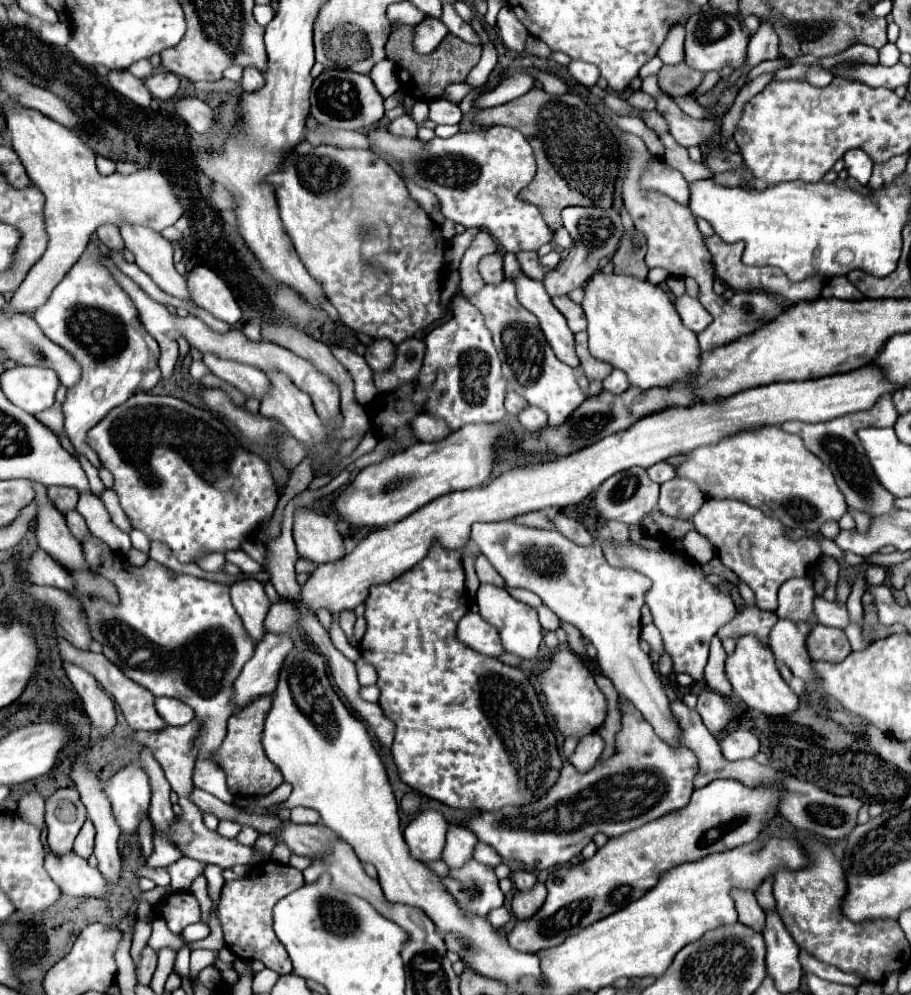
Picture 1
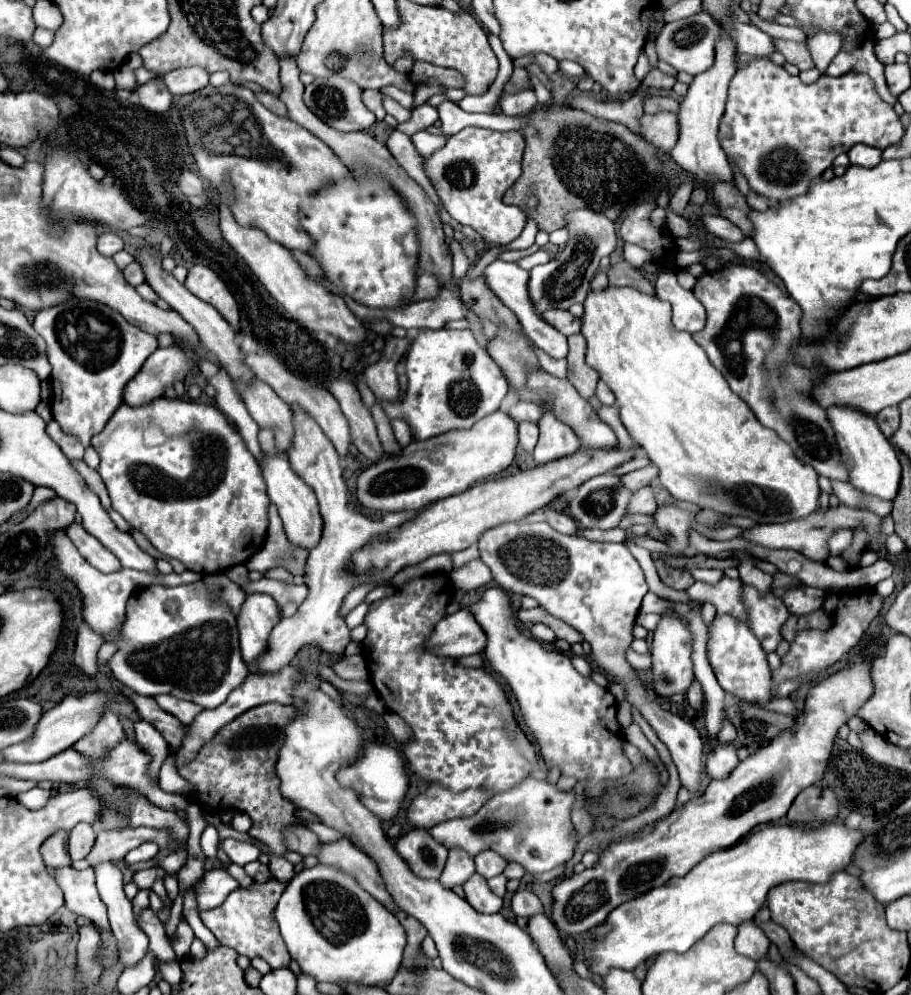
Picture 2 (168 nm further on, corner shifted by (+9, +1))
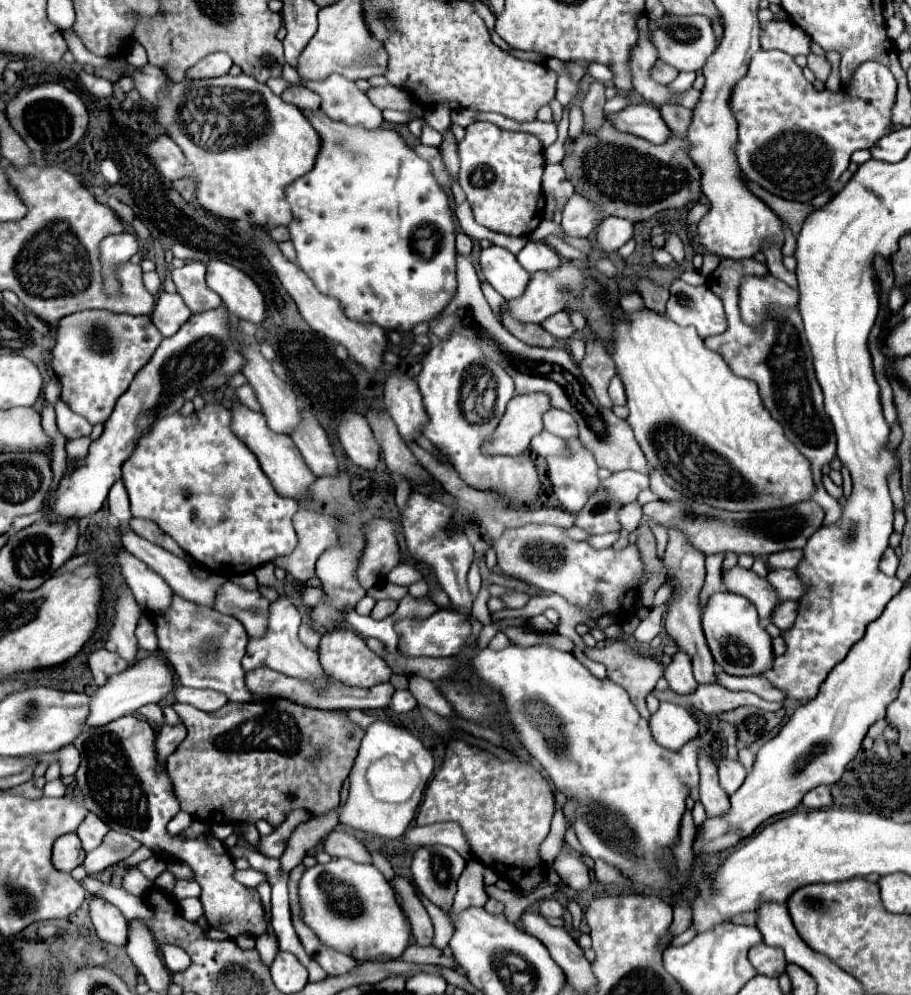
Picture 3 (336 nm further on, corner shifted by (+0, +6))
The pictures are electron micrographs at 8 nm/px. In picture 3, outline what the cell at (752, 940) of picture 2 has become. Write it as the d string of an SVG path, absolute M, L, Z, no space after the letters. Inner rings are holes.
M767 944L753 946L749 950L749 960L755 966L757 974L763 974L769 978L779 978L787 966L787 960L785 960L781 948L773 948Z

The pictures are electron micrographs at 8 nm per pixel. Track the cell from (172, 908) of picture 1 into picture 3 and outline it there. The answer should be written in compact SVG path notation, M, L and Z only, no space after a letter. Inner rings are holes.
M249 868L249 870L237 870L237 872L235 872L235 878L237 878L241 884L249 886L249 888L257 888L261 882L267 882L267 880L265 880L265 872L257 872L257 870L253 870L253 868Z

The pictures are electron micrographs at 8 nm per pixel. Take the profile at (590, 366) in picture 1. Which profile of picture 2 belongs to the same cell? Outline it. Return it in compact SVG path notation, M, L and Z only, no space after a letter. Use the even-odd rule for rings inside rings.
M580 333L568 337L568 381L572 381L572 385L576 385L576 391L588 401L594 391L596 391L596 383L598 383L598 373L596 369L588 367L584 361L584 351L586 351L586 341Z

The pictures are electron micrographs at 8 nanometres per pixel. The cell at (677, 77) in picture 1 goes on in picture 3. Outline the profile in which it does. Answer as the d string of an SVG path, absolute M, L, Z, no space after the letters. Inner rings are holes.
M657 60L649 74L651 74L651 78L653 78L655 82L659 82L659 84L669 84L669 82L679 74L679 72L677 72L673 66L669 66L669 64Z

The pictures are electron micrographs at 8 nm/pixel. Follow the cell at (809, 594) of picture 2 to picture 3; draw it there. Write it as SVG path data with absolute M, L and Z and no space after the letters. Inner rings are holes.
M769 570L767 580L775 588L779 600L799 600L805 592L803 582L793 570Z

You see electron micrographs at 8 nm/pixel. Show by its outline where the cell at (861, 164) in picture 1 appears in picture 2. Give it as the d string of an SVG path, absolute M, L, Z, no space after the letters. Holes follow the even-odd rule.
M854 145L848 151L850 157L850 165L858 165L858 167L876 167L880 163L880 149L874 149L870 145Z

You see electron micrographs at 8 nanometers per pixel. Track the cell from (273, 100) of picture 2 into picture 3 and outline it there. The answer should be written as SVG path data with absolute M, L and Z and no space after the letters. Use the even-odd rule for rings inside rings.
M321 110L303 112L303 114L309 118L313 128L321 136L321 152L317 154L313 170L307 172L305 176L297 178L293 184L289 184L289 188L285 188L285 196L289 200L291 214L293 214L293 220L289 222L287 228L289 228L291 242L293 242L295 252L297 252L297 266L301 266L301 270L313 280L313 284L317 286L319 292L337 298L341 308L343 308L343 312L345 312L345 316L351 316L351 320L355 320L355 322L377 324L377 326L381 326L385 330L397 330L397 332L411 332L417 324L431 322L433 318L437 318L445 310L445 304L449 304L449 300L457 292L457 278L455 278L455 262L457 262L455 222L453 222L453 214L451 214L451 206L449 206L449 196L437 184L437 180L435 180L435 176L431 172L431 164L421 160L413 152L413 148L403 140L403 136L397 134L395 130L391 130L391 128L367 130L367 128L361 128L361 126L349 126L349 124L333 122Z

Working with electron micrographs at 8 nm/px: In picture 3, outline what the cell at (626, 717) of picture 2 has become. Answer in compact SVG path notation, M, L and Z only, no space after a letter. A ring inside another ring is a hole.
M615 640L615 642L609 642L605 648L589 648L589 650L587 650L587 656L589 656L591 660L595 660L595 662L605 664L607 674L609 674L609 680L613 680L615 684L623 686L623 688L629 692L631 702L635 704L637 712L639 712L643 718L649 718L649 716L651 716L649 710L647 710L645 698L655 690L657 680L665 674L665 666L661 664L659 658L647 656L647 654L639 654L629 640Z

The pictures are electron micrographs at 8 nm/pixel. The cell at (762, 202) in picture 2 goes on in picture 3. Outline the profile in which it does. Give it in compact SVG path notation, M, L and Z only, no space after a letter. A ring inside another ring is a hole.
M784 220L781 221L785 232L785 242L782 247L782 254L784 256L793 256L796 249L796 239L793 236L793 233L791 232L791 229L789 228L788 224Z

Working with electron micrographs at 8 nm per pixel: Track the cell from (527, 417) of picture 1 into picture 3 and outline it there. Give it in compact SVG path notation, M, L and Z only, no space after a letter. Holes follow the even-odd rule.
M545 430L531 440L531 448L539 456L567 456L569 454L567 442Z

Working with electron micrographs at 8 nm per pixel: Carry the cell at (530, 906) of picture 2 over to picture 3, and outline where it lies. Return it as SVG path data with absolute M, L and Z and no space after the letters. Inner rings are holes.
M545 900L545 902L541 902L539 912L541 912L545 918L561 918L563 912L565 912L565 908L563 908L557 900Z

